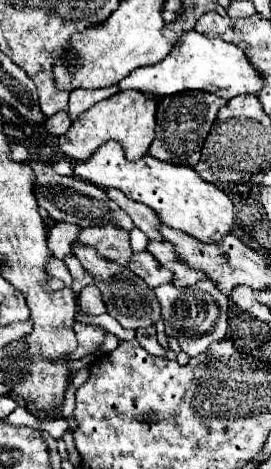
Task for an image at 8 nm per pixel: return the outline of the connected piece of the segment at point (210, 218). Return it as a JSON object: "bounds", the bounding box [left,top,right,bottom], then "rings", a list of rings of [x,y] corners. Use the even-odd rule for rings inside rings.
{"bounds":[74,140,236,244],"rings":[[[110,140],[100,146],[100,150],[88,162],[74,164],[74,174],[98,186],[114,186],[122,190],[128,198],[152,208],[162,224],[176,228],[204,244],[218,244],[222,238],[234,232],[236,208],[232,200],[216,186],[204,182],[190,166],[158,162],[150,154],[142,156],[138,162],[128,162],[122,154],[122,146]]]}

